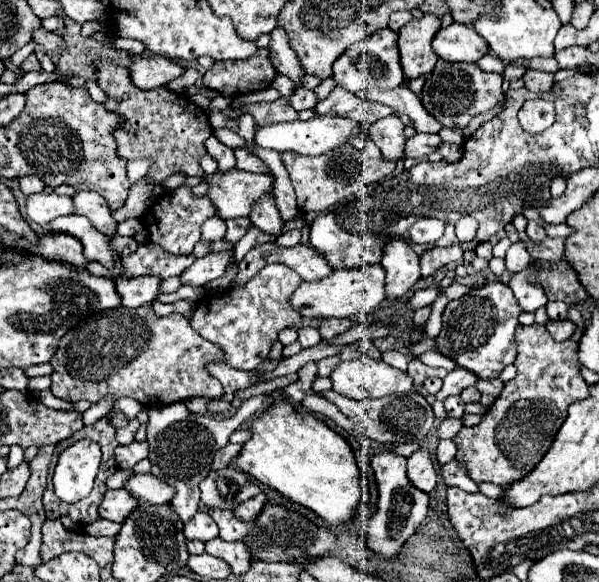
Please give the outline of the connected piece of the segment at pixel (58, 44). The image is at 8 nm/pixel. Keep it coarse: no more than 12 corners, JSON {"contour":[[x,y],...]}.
{"contour":[[38,29],[34,39],[50,51],[66,51],[66,41],[48,33],[46,29]]}

